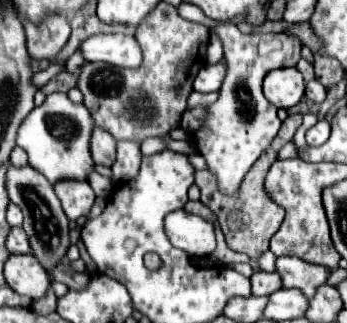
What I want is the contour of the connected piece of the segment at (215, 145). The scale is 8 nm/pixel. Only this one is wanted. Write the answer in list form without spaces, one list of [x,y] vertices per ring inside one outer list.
[[[219,24],[215,26],[215,34],[219,36],[225,50],[227,76],[219,90],[219,100],[209,106],[209,118],[203,128],[193,134],[193,142],[205,156],[209,170],[217,176],[219,190],[223,194],[235,194],[243,176],[249,172],[261,152],[271,144],[281,126],[277,108],[271,106],[261,92],[261,82],[265,74],[275,68],[295,66],[301,58],[303,44],[299,38],[285,32],[269,34],[269,56],[263,58],[259,54],[259,42],[263,38],[261,34],[245,36],[237,30],[235,24]]]

